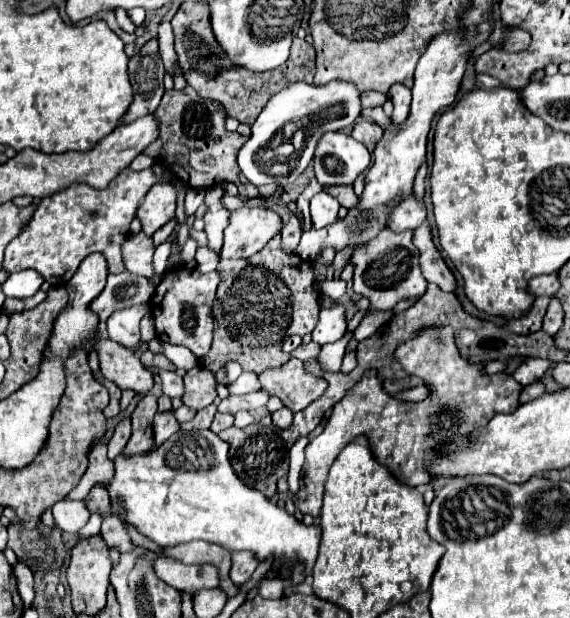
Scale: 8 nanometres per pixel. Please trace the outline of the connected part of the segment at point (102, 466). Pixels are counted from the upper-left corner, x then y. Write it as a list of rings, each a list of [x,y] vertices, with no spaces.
[[[96,444],[88,456],[90,464],[78,486],[66,496],[68,500],[84,500],[94,484],[108,484],[114,478],[114,462],[106,456],[106,444]]]

